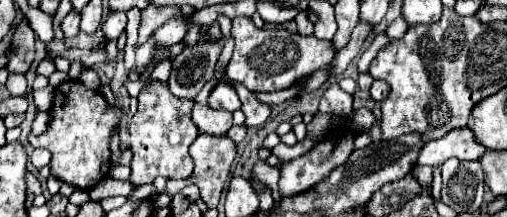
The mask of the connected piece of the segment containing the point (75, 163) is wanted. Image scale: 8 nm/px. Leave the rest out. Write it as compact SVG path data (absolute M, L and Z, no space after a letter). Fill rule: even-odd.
M66 81L54 91L54 105L50 109L52 121L38 137L28 137L32 147L42 147L52 153L52 175L78 189L90 189L102 181L110 171L110 133L120 123L120 109L110 107L98 91L82 85L82 81Z

